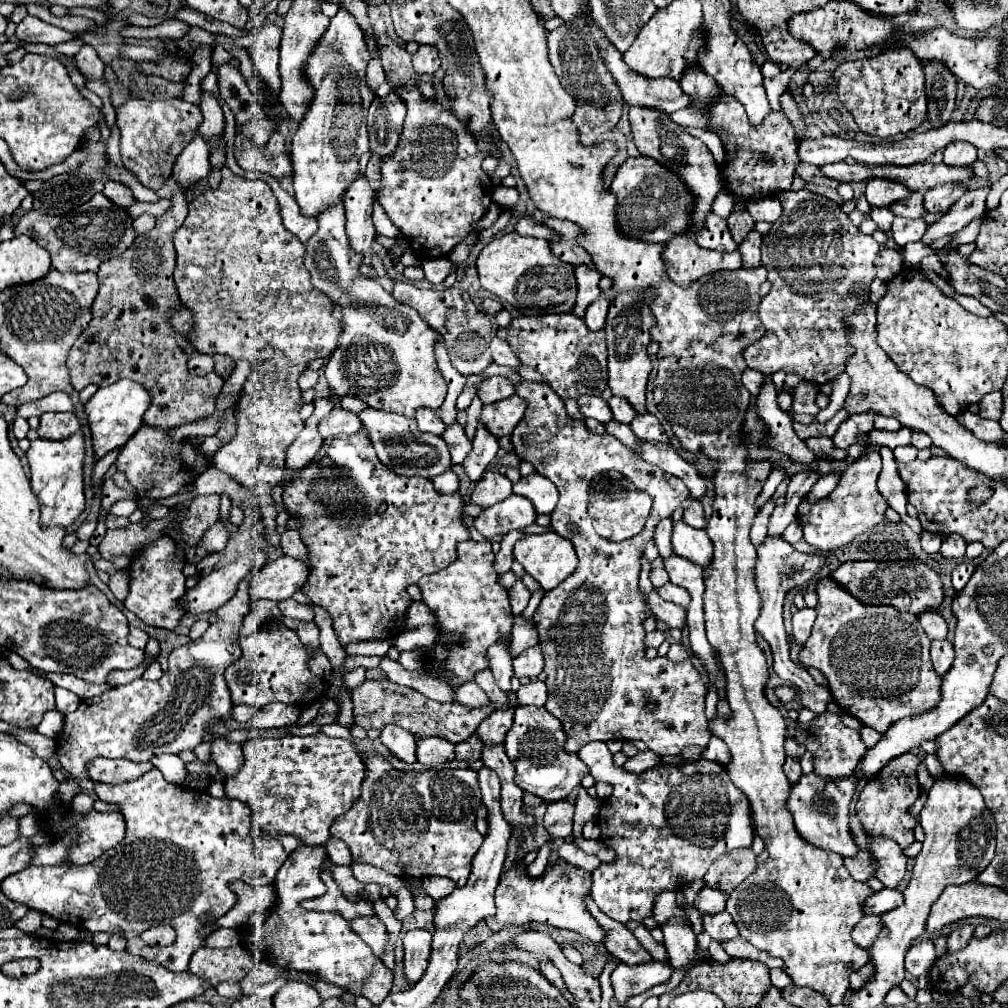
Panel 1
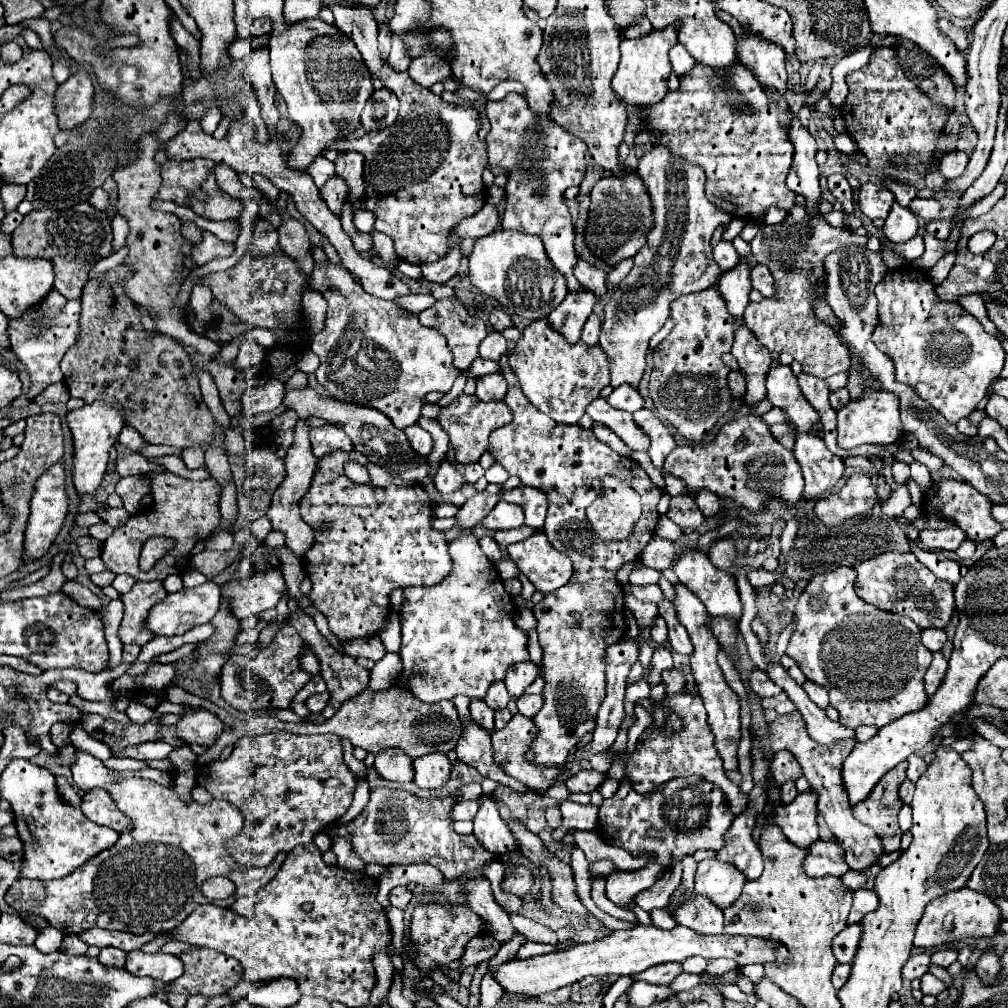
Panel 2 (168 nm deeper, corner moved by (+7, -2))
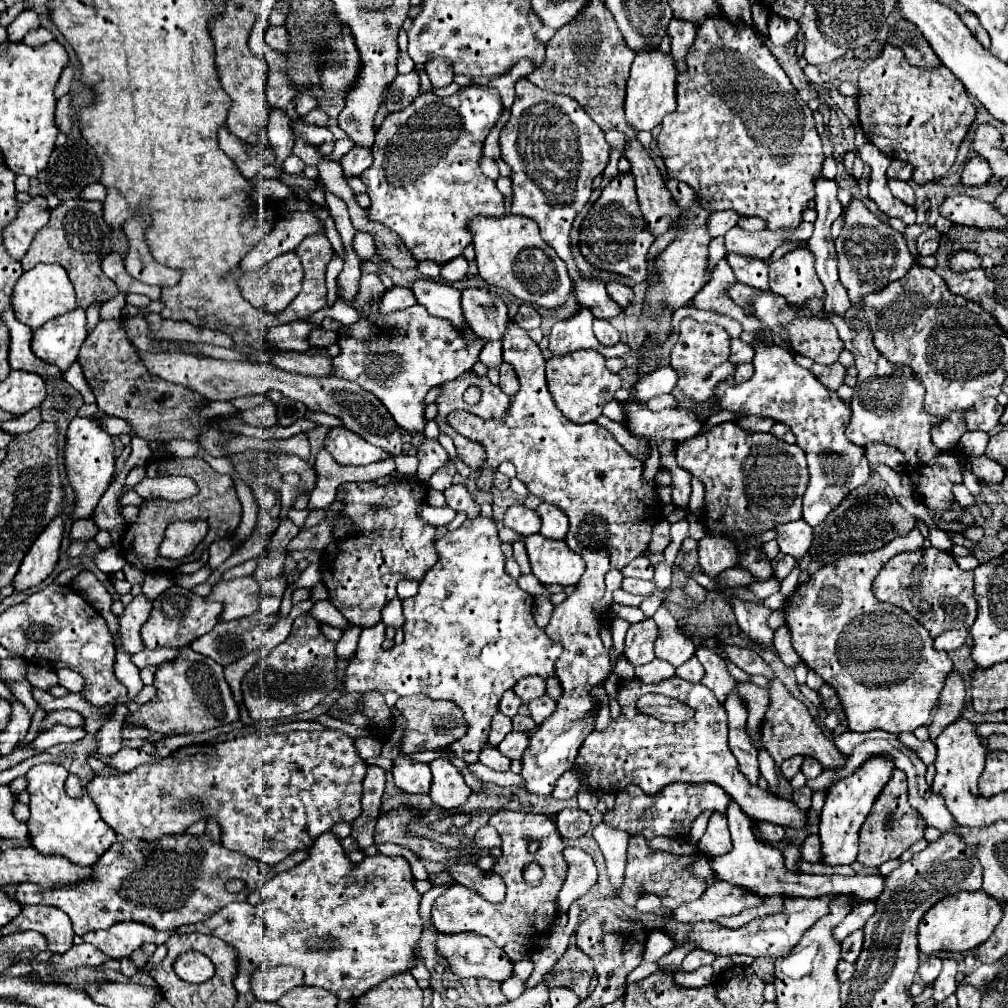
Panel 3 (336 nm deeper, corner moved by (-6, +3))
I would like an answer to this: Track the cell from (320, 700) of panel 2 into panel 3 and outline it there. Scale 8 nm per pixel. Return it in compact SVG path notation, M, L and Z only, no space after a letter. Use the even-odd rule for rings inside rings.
M477 515L467 519L459 529L447 533L439 539L439 555L447 559L443 567L435 567L423 577L419 593L403 601L405 605L405 639L389 651L383 651L386 626L383 622L361 631L357 651L347 665L343 679L343 693L365 693L365 691L395 691L401 693L427 693L431 699L451 699L455 701L469 725L463 739L455 741L451 749L457 757L467 763L475 763L481 747L487 743L491 715L499 709L499 699L507 689L511 689L521 677L555 675L555 661L561 655L561 647L551 643L543 629L535 625L531 615L531 595L523 591L515 579L505 573L505 557L501 553L501 541L497 535L497 521L493 517Z

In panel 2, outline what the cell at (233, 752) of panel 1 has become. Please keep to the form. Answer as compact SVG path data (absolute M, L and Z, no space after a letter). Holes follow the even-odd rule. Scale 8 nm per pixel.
M190 708L180 716L176 724L176 734L180 738L184 738L188 744L202 744L202 746L214 744L222 734L222 730L224 722L204 708L202 710Z

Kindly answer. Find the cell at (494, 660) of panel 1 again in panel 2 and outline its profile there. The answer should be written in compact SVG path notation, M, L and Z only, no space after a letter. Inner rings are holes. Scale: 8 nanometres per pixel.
M494 682L484 698L484 702L492 708L492 710L500 710L500 708L506 708L506 704L510 702L510 694L504 686L504 682Z

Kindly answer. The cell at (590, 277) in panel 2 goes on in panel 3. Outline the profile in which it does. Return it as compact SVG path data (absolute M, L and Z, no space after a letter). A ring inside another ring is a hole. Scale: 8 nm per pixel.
M617 281L607 283L607 293L609 293L609 297L611 297L613 301L617 301L623 309L625 309L625 307L631 303L631 299L633 299L633 289L627 287L627 285L623 285L623 283L617 283Z

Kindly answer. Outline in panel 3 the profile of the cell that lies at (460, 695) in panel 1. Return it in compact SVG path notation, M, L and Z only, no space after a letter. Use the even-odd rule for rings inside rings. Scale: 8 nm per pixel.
M497 711L495 715L493 715L493 721L491 721L491 733L489 733L489 743L493 745L493 747L497 747L503 739L505 739L505 735L511 731L511 719L507 717L507 715L503 715L501 711Z

